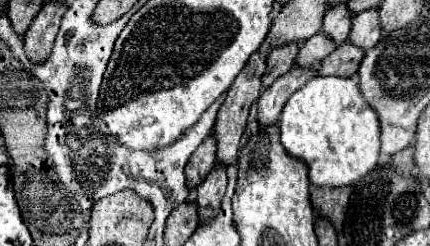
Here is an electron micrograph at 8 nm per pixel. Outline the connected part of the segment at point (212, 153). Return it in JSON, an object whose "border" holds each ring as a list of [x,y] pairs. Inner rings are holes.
{"border":[[[208,135],[200,147],[192,153],[188,165],[186,165],[186,179],[190,181],[190,189],[198,187],[202,179],[214,169],[216,165],[216,139],[214,135]]]}

